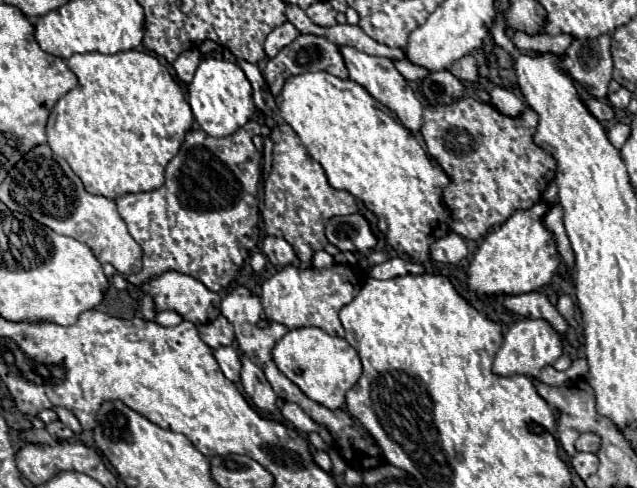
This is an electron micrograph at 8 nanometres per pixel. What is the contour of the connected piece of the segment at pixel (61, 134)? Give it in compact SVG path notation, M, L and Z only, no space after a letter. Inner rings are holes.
M145 51L115 55L83 53L67 61L79 85L57 101L49 115L47 143L63 157L85 189L117 199L125 193L153 191L165 181L167 163L179 153L193 113L183 87L157 57Z

